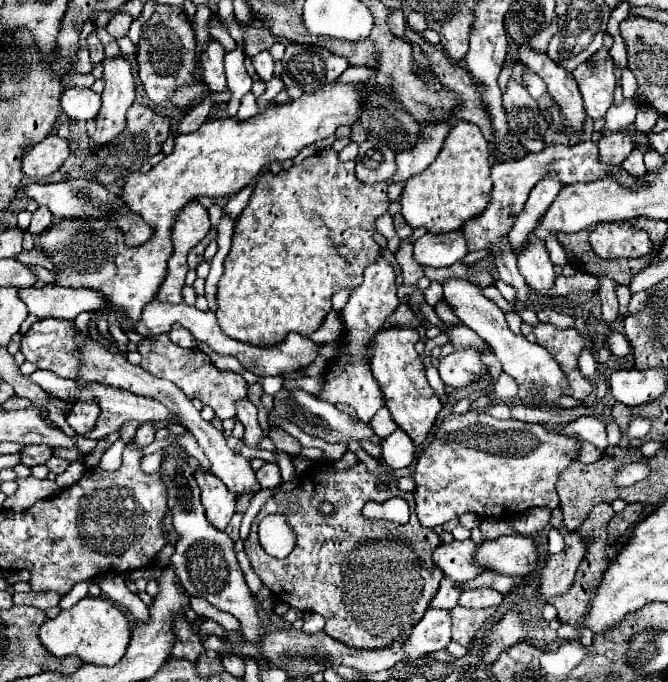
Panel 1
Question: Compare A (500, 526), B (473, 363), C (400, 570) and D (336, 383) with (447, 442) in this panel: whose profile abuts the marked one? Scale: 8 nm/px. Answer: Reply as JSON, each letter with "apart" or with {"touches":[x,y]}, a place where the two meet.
{"A":{"touches":[495,518]},"B":"apart","C":{"touches":[417,516]},"D":"apart"}

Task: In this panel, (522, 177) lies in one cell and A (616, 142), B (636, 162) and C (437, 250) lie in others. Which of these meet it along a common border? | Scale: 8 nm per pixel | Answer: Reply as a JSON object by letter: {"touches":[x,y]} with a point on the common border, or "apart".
{"A":{"touches":[605,162]},"B":{"touches":[630,173]},"C":{"touches":[466,240]}}

